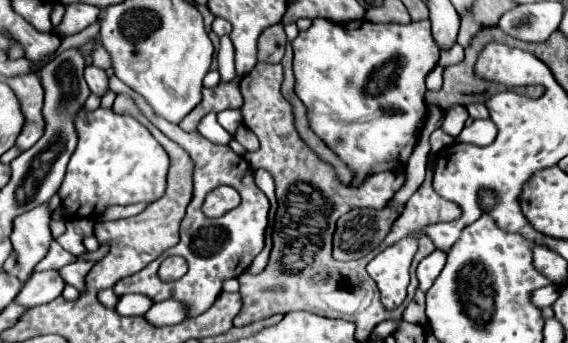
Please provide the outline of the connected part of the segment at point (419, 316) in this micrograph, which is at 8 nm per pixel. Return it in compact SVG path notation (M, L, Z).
M417 288L413 300L409 302L409 306L403 312L403 320L411 322L411 324L427 324L427 316L425 316L425 294Z

